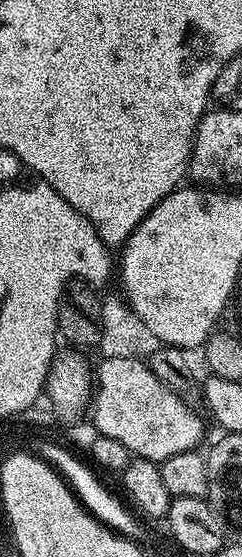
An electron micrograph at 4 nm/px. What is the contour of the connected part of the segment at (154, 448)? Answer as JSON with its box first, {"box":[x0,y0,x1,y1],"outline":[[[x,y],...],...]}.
{"box":[89,357,203,463],"outline":[[[109,357],[99,359],[99,368],[93,371],[93,394],[89,404],[91,423],[96,432],[105,437],[113,437],[113,441],[121,441],[132,456],[150,459],[152,463],[162,463],[169,457],[177,457],[177,453],[196,450],[203,439],[203,421],[200,412],[186,403],[181,396],[166,387],[147,366],[142,358]]]}

